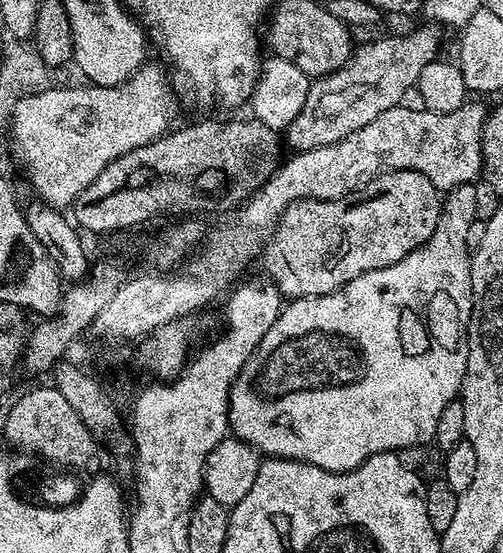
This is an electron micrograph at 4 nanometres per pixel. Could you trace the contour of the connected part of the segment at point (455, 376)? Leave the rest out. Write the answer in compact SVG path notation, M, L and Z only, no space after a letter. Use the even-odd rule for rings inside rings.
M444 221L444 225L436 225L434 235L425 245L419 245L410 255L406 255L400 260L404 264L404 289L408 293L416 293L416 301L428 301L432 305L432 321L424 317L424 305L412 305L412 309L396 309L396 313L388 313L384 305L376 305L376 277L371 277L369 273L364 273L358 279L354 279L349 285L342 289L337 289L334 293L328 293L324 297L301 297L293 300L292 305L281 312L278 320L272 324L270 331L260 340L258 350L259 356L264 356L264 382L259 385L256 380L260 377L260 369L255 363L247 366L243 374L242 383L235 384L231 392L229 406L230 429L241 441L255 446L261 454L274 457L291 457L293 461L309 461L311 465L317 465L323 469L333 471L347 471L356 469L367 457L373 453L386 453L389 451L399 451L404 446L424 443L435 434L436 424L442 415L444 408L450 402L457 400L462 386L468 376L468 366L470 364L470 352L468 353L468 324L474 321L474 293L472 297L472 273L474 277L474 257L469 254L464 257L464 241L460 241L460 221ZM440 301L444 301L444 317L440 317Z

